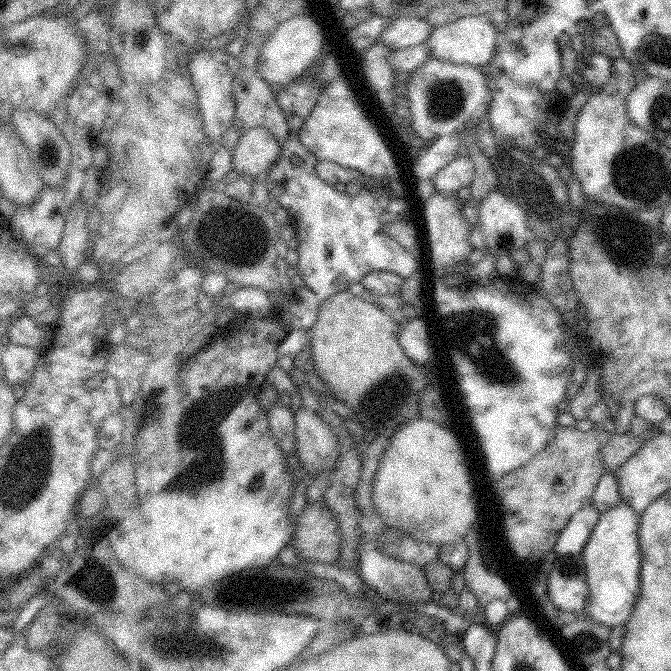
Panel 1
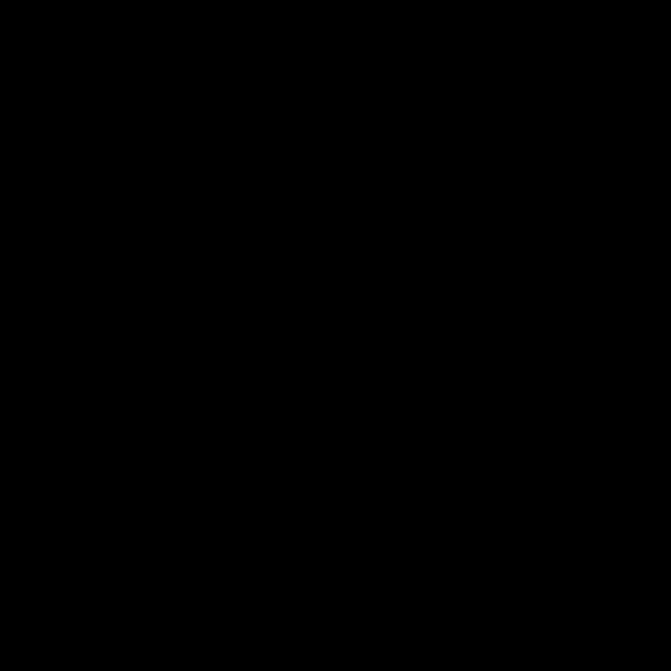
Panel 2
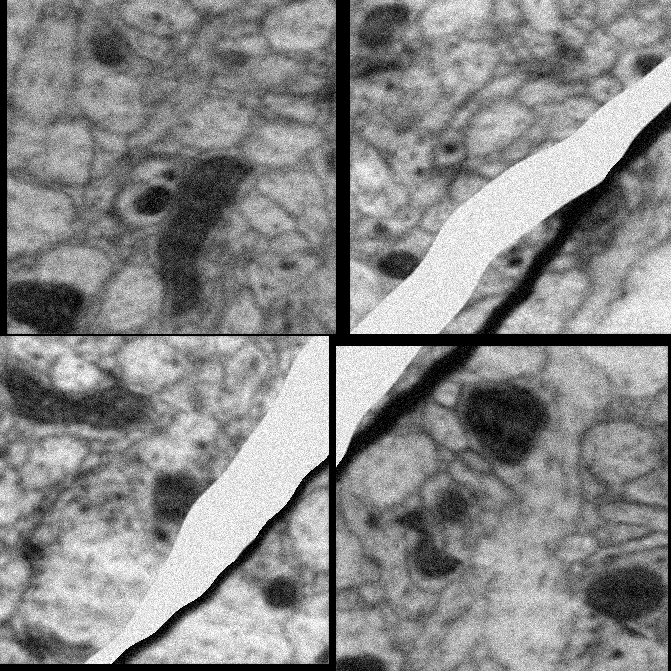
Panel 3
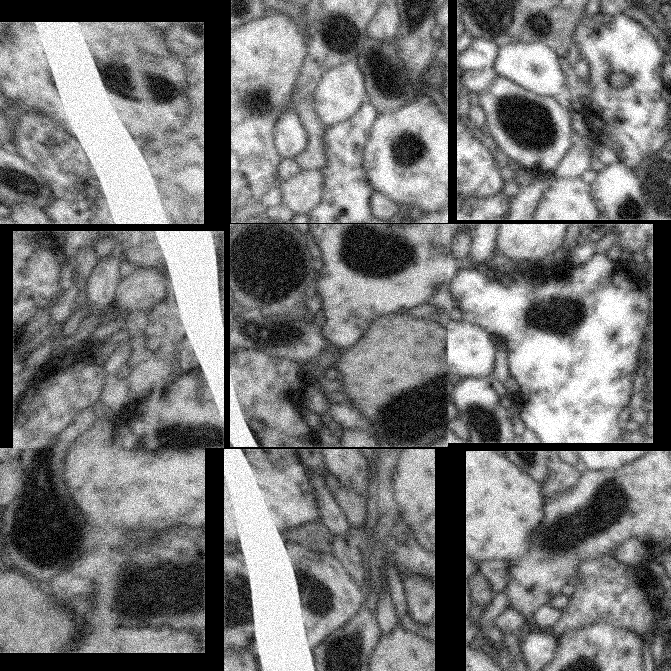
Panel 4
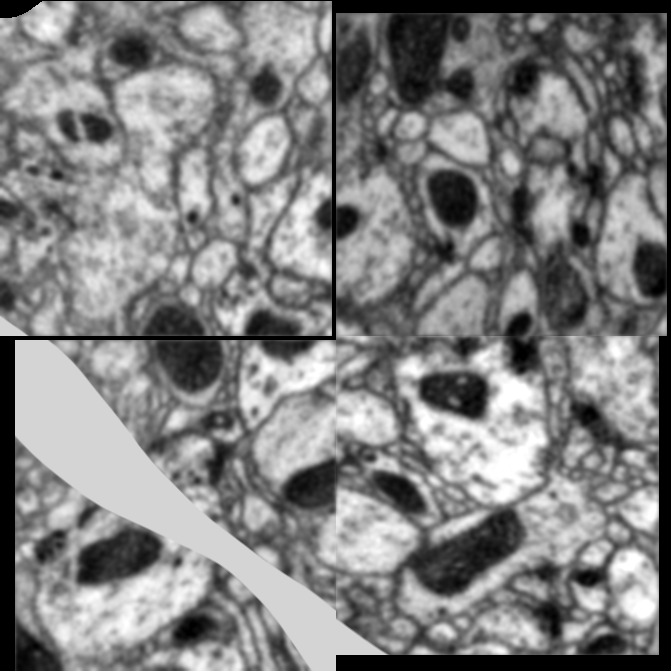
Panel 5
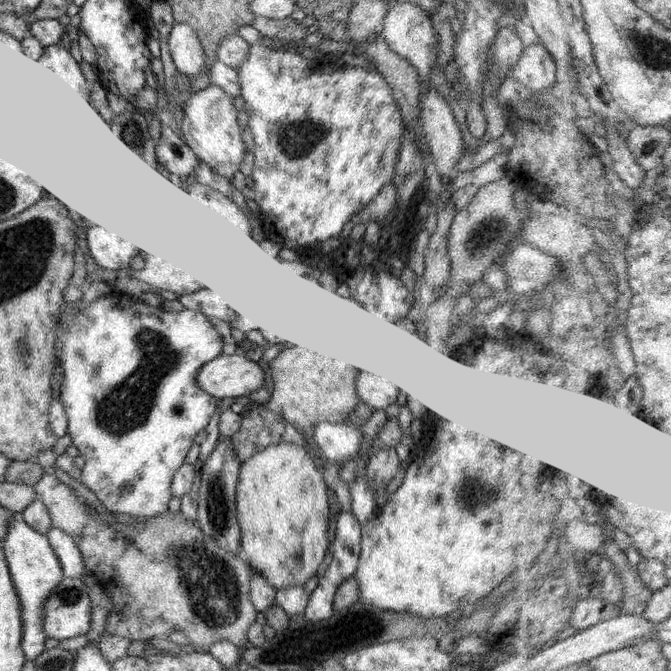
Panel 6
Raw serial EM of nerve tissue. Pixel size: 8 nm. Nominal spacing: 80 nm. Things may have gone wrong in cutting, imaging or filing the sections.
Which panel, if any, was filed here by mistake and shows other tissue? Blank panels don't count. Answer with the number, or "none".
3

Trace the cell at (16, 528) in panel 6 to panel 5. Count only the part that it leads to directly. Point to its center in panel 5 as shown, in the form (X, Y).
(634, 576)

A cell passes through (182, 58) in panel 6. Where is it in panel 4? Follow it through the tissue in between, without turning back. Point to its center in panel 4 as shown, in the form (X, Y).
(536, 66)

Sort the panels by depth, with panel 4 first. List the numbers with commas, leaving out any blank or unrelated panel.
4, 5, 1, 6

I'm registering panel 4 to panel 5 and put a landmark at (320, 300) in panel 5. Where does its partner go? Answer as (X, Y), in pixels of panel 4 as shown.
(420, 231)

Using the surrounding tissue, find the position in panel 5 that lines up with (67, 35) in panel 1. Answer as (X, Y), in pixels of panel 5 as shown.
(12, 128)

